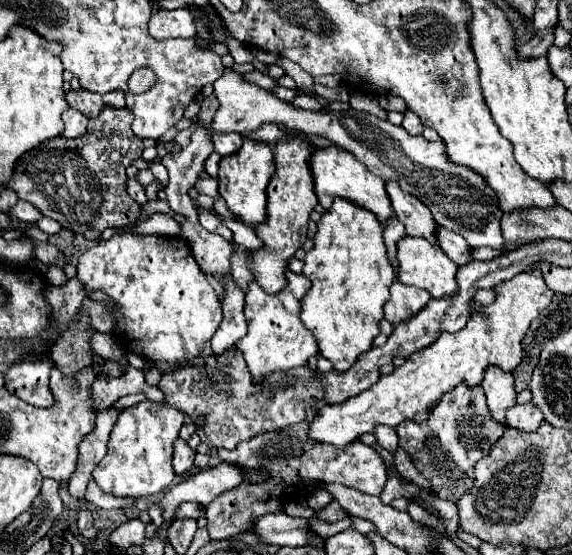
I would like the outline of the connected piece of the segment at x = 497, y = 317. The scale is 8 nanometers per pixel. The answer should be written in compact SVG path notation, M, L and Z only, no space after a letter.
M529 268L519 272L507 282L497 284L495 302L473 312L467 326L459 332L443 332L437 342L429 348L413 352L403 366L395 368L389 376L379 376L379 380L365 392L341 402L319 408L319 418L313 420L309 436L317 442L329 442L337 448L359 438L363 432L371 432L377 424L397 426L403 420L425 420L413 418L429 412L443 392L455 388L457 382L467 382L477 386L483 380L483 370L497 364L505 372L513 372L521 362L521 340L539 312L553 300L553 290L545 286L539 268Z

